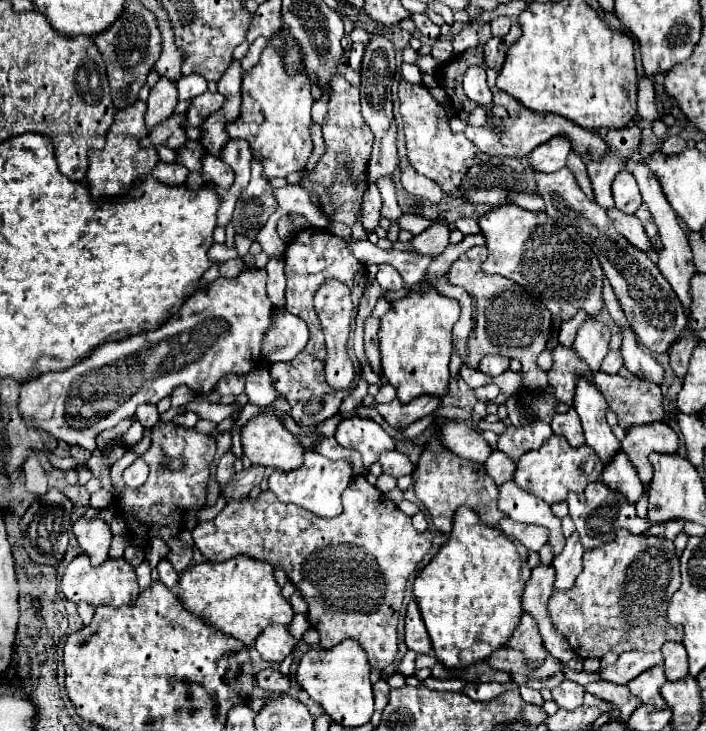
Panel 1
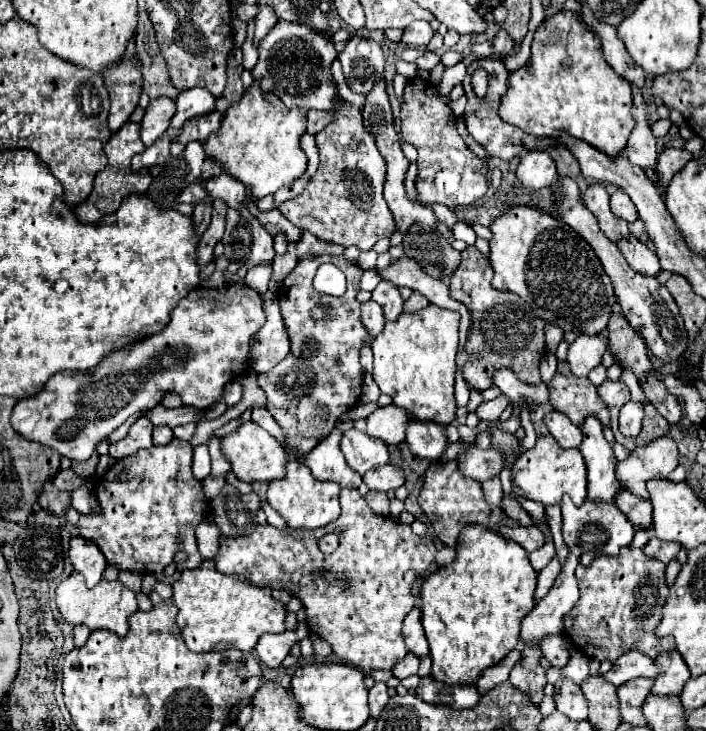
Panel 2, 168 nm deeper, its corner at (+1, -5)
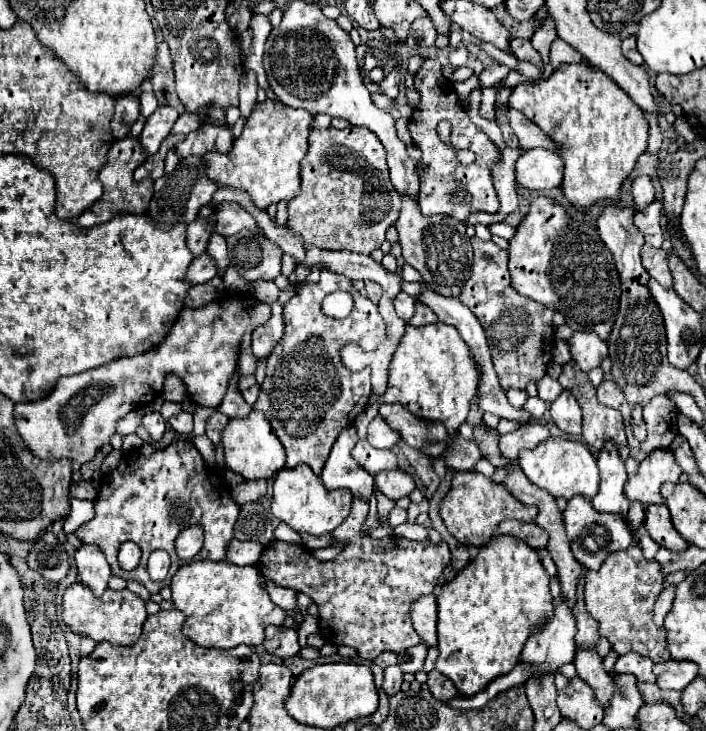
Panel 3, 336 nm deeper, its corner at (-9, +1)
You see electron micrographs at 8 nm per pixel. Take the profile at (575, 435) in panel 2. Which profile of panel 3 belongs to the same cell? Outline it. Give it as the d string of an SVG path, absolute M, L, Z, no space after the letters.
M563 390L559 398L551 404L551 418L553 422L571 436L581 436L581 408L575 396L569 390Z

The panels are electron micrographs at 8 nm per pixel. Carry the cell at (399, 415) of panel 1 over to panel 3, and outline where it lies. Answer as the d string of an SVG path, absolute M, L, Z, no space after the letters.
M375 416L369 424L367 440L375 448L393 448L399 442L399 434L395 434L391 426L387 426L379 416Z

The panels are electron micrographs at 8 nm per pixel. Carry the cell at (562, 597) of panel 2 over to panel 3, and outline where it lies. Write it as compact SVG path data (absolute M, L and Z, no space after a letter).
M561 598L555 604L551 620L539 632L533 632L527 640L521 660L537 664L533 674L557 672L561 664L573 662L575 658L575 632L575 614L567 606L567 600Z

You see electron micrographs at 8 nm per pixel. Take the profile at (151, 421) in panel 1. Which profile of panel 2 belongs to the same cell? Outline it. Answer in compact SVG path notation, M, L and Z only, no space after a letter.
M139 418L131 428L129 428L129 434L111 444L109 446L109 456L113 458L121 458L121 456L129 456L131 452L137 452L141 448L151 448L153 446L153 440L151 440L151 434L153 434L153 424L151 420L147 418Z

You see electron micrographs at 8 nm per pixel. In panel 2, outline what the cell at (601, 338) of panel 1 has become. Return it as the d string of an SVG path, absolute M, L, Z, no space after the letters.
M579 334L567 352L567 362L571 372L575 376L587 376L589 370L599 366L605 350L607 350L607 344L603 338Z

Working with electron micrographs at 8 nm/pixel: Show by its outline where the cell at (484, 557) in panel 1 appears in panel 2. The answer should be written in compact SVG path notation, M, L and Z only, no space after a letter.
M473 524L473 526L465 526L463 532L461 532L461 540L457 544L457 558L453 564L445 566L445 568L439 568L437 572L429 574L421 586L421 618L423 618L423 628L425 628L425 634L427 634L427 640L429 640L429 656L433 660L433 666L431 666L431 676L443 684L475 684L481 674L495 666L497 662L501 662L513 648L517 648L519 644L519 626L521 626L521 618L525 614L529 614L535 606L535 586L537 586L537 572L533 570L533 566L529 564L529 554L517 546L513 540L507 540L503 538L501 534L497 532L491 532L487 528L481 528L479 524Z

